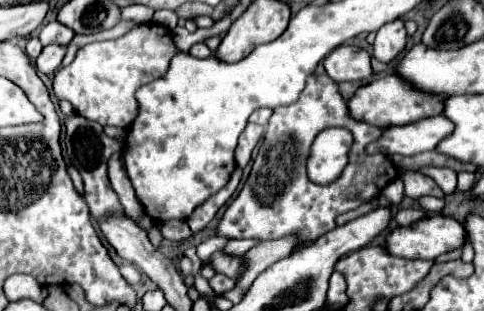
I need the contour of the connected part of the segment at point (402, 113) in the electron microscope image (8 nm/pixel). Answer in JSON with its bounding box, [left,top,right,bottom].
[347,75,443,129]

